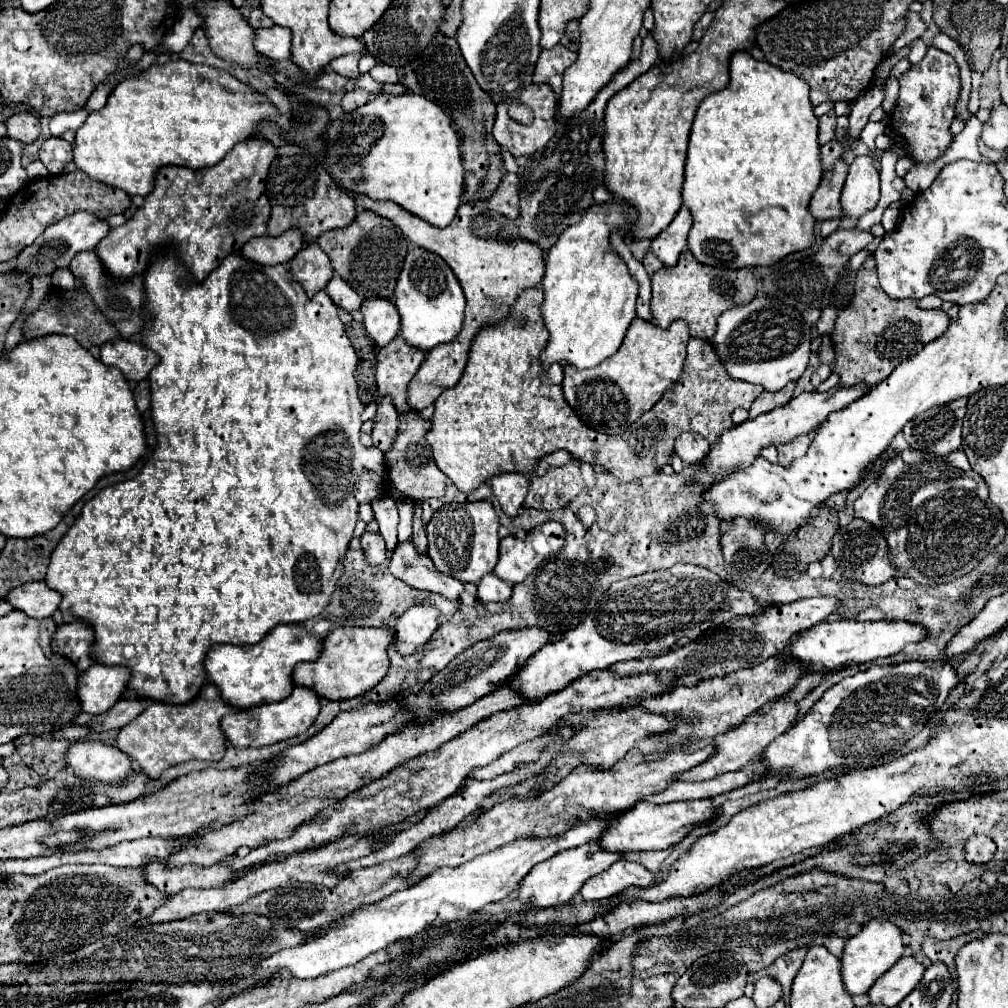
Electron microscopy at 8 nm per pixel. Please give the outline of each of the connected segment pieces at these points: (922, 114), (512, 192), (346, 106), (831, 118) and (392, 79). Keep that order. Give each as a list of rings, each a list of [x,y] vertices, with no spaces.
[[[929,48],[927,56],[915,64],[901,80],[899,80],[899,100],[895,110],[891,112],[891,126],[901,132],[909,156],[921,164],[929,164],[935,158],[939,158],[949,142],[953,140],[953,134],[949,132],[951,120],[955,118],[955,102],[961,92],[959,84],[959,68],[953,60],[953,56]]]
[[[505,174],[503,182],[499,184],[497,192],[487,200],[487,204],[491,210],[515,220],[519,216],[519,178],[517,174]]]
[[[355,88],[351,92],[345,92],[341,106],[345,112],[353,112],[355,108],[359,108],[361,104],[367,104],[367,102],[369,102],[369,92],[363,88]]]
[[[829,110],[827,114],[823,114],[819,118],[819,144],[821,146],[827,144],[833,138],[833,134],[835,134],[835,120],[837,120],[837,116],[835,116],[833,110]]]
[[[377,64],[369,70],[369,74],[373,76],[373,80],[381,82],[381,84],[395,84],[397,82],[397,68],[391,68],[387,64]]]

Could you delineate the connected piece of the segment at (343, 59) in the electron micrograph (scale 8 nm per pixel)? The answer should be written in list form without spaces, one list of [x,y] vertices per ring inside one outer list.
[[[353,52],[353,54],[347,54],[347,56],[339,56],[335,58],[329,68],[345,78],[357,78],[359,76],[359,70],[357,70],[357,64],[359,64],[359,58],[361,58],[361,52]]]

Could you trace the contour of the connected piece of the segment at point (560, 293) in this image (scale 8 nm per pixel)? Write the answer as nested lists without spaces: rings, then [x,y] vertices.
[[[613,200],[611,204],[593,204],[589,210],[583,212],[581,220],[575,226],[565,228],[557,244],[549,248],[543,278],[545,300],[541,306],[545,326],[551,334],[547,348],[541,352],[541,362],[545,368],[549,368],[553,362],[573,364],[575,368],[595,368],[597,364],[601,364],[605,358],[613,356],[619,350],[631,320],[635,318],[635,300],[639,294],[639,284],[631,276],[625,260],[611,246],[609,236],[613,230],[619,230],[621,236],[627,234],[635,218],[637,210],[629,206],[625,200]]]

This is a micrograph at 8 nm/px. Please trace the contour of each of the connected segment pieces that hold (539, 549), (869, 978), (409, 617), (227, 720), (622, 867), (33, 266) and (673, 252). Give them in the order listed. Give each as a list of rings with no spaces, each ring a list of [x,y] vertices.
[[[549,522],[537,526],[527,534],[525,540],[515,536],[501,538],[499,562],[495,566],[495,576],[511,584],[523,582],[543,560],[557,554],[565,544],[565,530],[559,522]]]
[[[883,918],[867,922],[859,934],[851,936],[845,942],[845,950],[841,956],[841,978],[843,978],[843,986],[847,994],[849,996],[865,994],[873,986],[873,982],[903,956],[903,950],[905,946],[901,940],[901,930],[895,924]]]
[[[413,606],[409,608],[395,626],[395,648],[399,654],[407,656],[407,654],[415,654],[419,648],[423,648],[423,644],[429,642],[429,638],[433,636],[433,632],[437,630],[441,612],[437,612],[437,608],[433,606]]]
[[[295,686],[291,696],[287,696],[281,702],[259,704],[247,710],[237,710],[233,714],[227,714],[221,720],[221,728],[227,734],[227,740],[231,746],[237,746],[237,748],[269,746],[269,744],[275,744],[275,742],[307,732],[307,728],[315,722],[319,710],[321,710],[321,698],[317,696],[317,692],[313,692],[313,688]]]
[[[619,860],[609,870],[589,878],[581,888],[581,898],[597,902],[597,900],[619,896],[625,888],[631,886],[651,888],[653,882],[657,882],[657,876],[647,868],[643,868],[639,862]]]
[[[75,212],[75,214],[59,220],[57,224],[49,226],[29,248],[25,248],[17,256],[17,270],[25,270],[29,274],[29,278],[33,278],[33,276],[51,274],[55,268],[67,268],[71,258],[77,252],[93,250],[101,242],[101,238],[107,236],[107,232],[109,232],[107,220],[101,220],[101,218],[93,216],[91,212]]]
[[[681,206],[675,220],[651,240],[651,250],[663,260],[665,266],[675,266],[679,254],[687,248],[687,234],[693,226],[693,216],[689,208]]]

